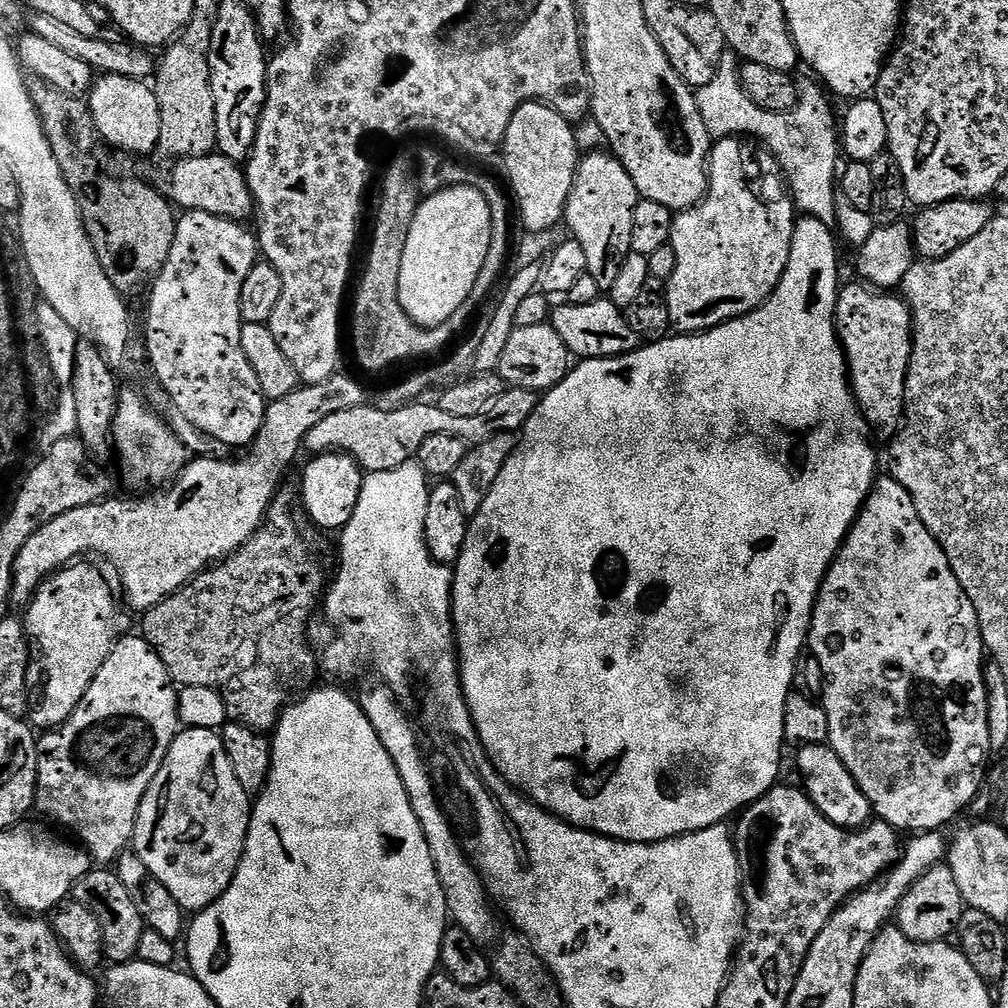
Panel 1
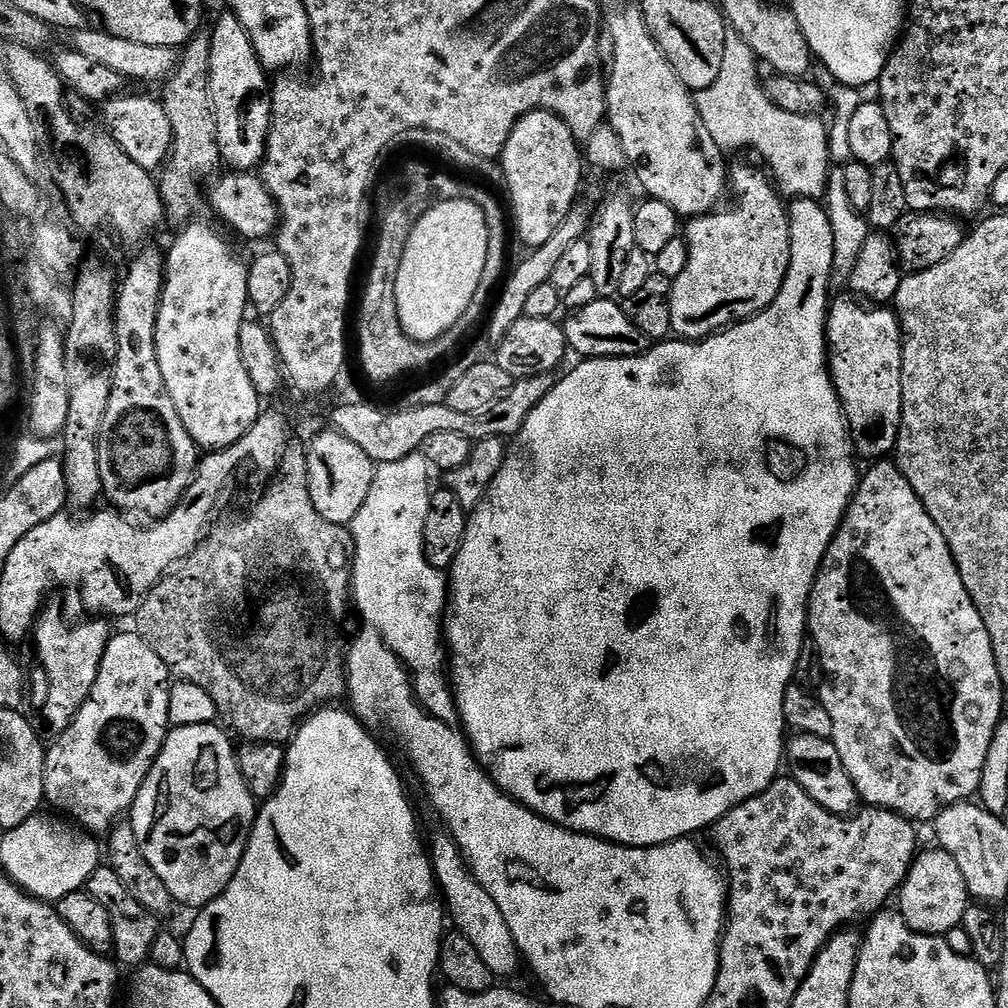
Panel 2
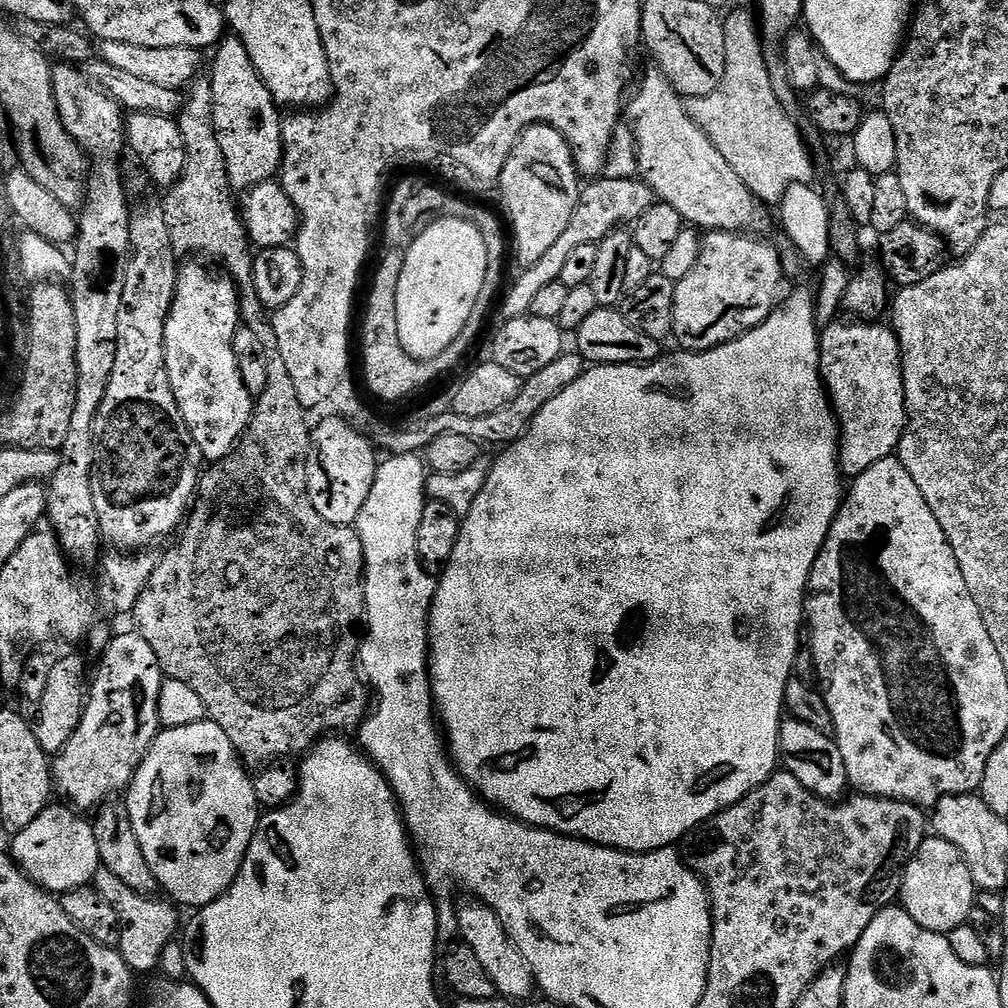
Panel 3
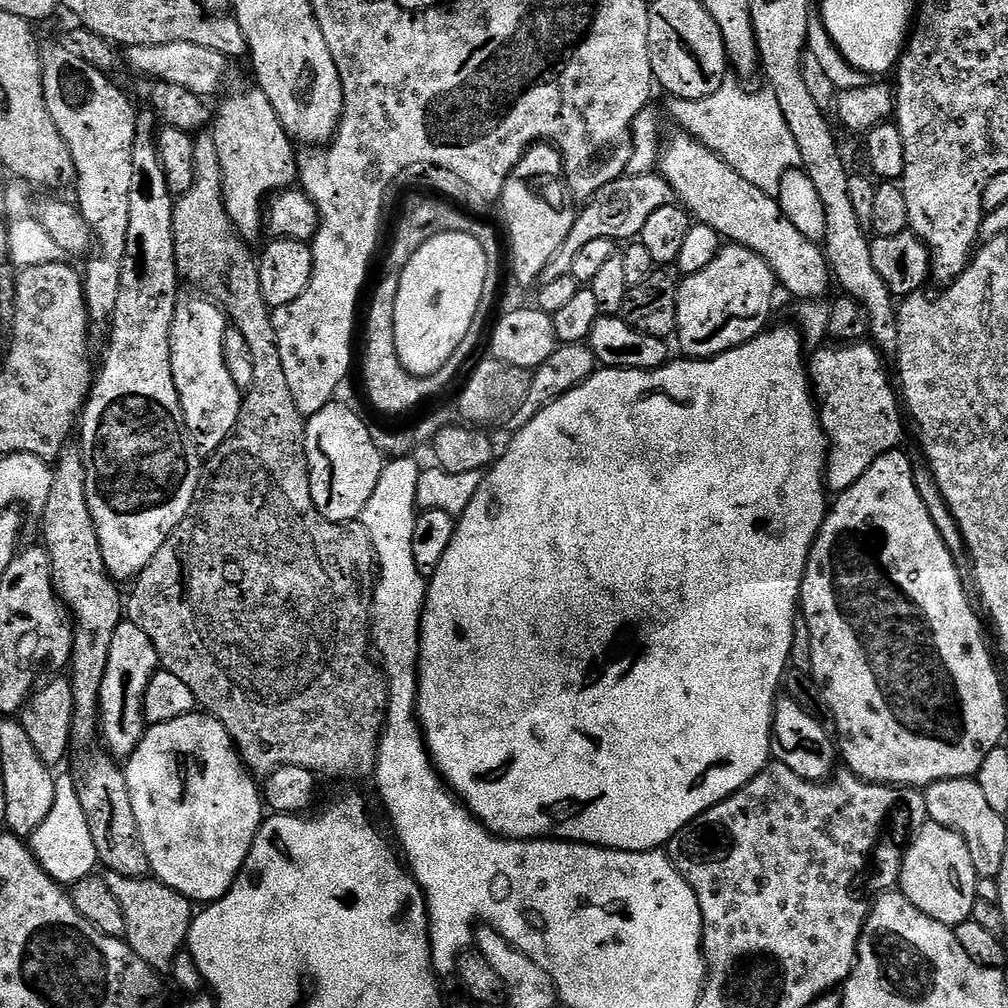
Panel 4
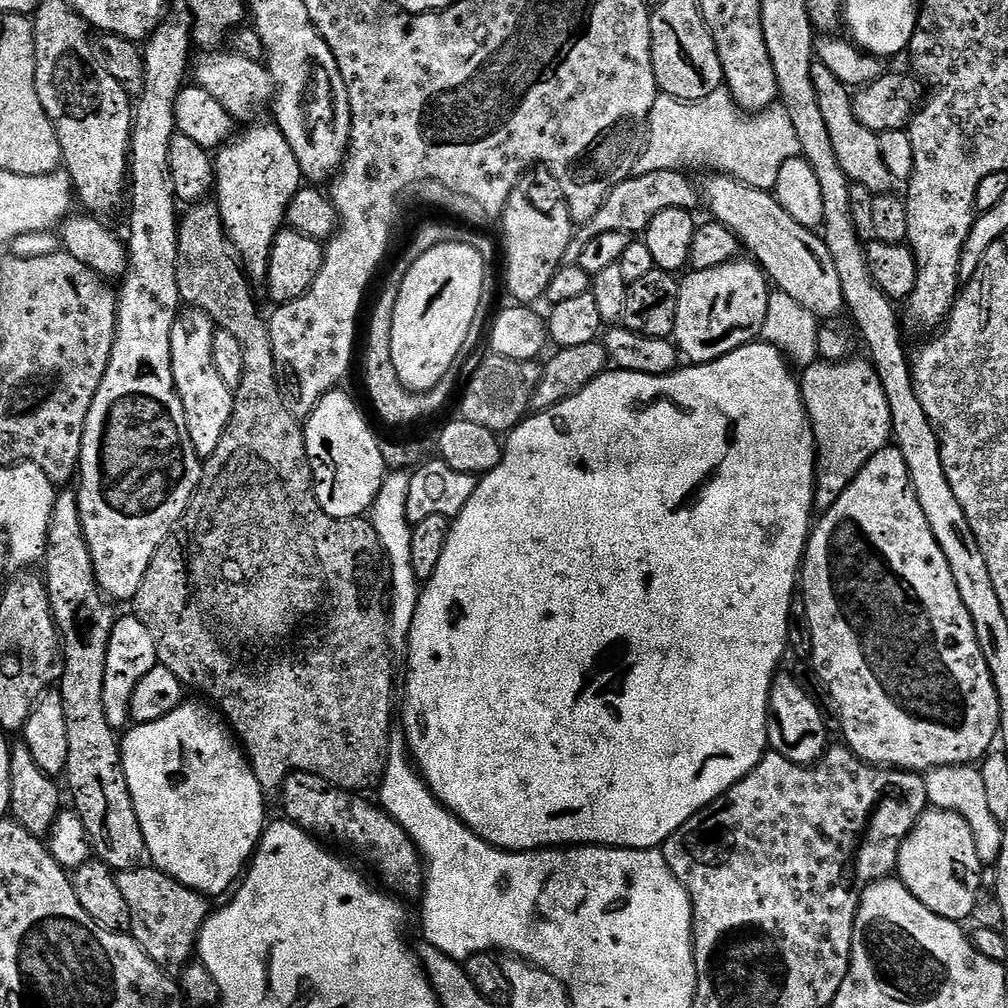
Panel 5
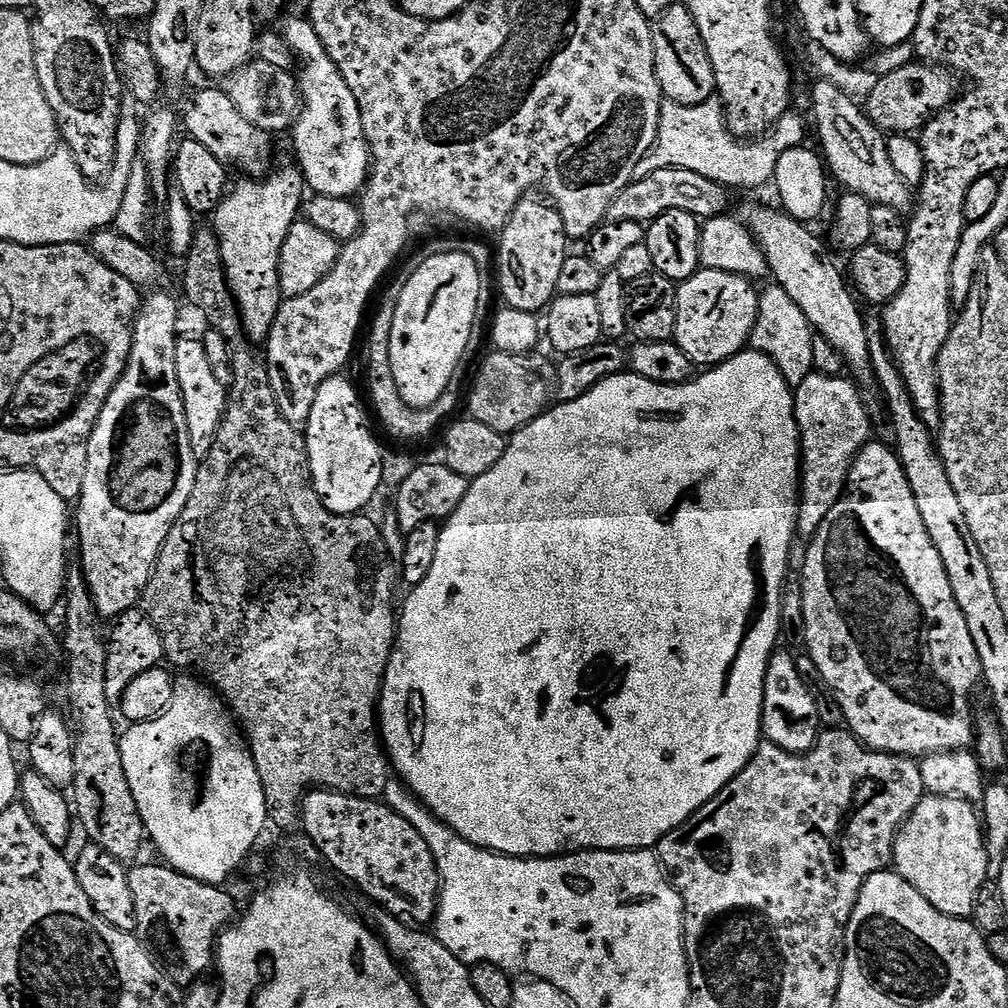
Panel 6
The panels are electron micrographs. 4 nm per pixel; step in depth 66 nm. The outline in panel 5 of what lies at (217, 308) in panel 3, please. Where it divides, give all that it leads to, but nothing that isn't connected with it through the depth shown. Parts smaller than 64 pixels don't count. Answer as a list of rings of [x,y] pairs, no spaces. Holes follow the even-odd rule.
[[[185,307],[177,316],[170,334],[170,362],[174,370],[174,386],[182,398],[182,410],[186,410],[186,430],[190,430],[190,442],[201,458],[207,458],[218,450],[218,442],[226,434],[228,424],[236,409],[234,389],[226,386],[214,364],[214,325],[212,319],[200,308]]]

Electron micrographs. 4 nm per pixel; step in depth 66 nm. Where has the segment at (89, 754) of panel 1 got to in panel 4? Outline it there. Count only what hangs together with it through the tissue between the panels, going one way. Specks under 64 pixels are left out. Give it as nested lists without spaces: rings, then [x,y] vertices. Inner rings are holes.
[[[122,622],[118,630],[114,630],[114,642],[110,642],[110,662],[106,662],[106,678],[102,678],[99,731],[102,740],[108,743],[107,751],[113,757],[131,756],[144,736],[144,695],[146,686],[150,686],[150,678],[158,670],[159,662],[152,640],[146,638],[138,626]]]

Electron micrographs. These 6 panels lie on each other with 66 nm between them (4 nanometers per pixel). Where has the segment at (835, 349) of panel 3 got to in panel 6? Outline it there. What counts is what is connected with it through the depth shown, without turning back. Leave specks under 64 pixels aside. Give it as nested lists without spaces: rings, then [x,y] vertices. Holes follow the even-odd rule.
[[[813,370],[806,382],[794,389],[800,427],[800,517],[796,530],[801,537],[815,536],[826,522],[826,514],[846,495],[852,463],[873,439],[872,416],[859,387],[847,375],[827,376]]]

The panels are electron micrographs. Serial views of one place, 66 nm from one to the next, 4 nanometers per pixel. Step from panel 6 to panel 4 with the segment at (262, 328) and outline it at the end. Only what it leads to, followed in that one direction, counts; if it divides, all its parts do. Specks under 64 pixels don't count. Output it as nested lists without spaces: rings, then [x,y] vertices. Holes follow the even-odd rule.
[[[258,86],[251,87],[236,88],[221,102],[220,109],[215,109],[210,134],[214,138],[214,146],[218,146],[226,212],[230,214],[241,237],[255,242],[260,231],[263,233],[266,228],[266,201],[270,194],[297,183],[298,152],[274,106],[270,106],[270,98],[266,98],[266,94]]]

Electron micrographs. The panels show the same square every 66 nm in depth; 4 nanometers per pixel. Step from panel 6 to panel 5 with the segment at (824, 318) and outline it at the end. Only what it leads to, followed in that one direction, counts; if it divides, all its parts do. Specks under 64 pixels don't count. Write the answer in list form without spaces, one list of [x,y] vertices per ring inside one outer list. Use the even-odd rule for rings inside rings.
[[[708,174],[704,180],[704,188],[702,184],[702,200],[705,205],[708,203],[708,208],[712,211],[711,219],[719,224],[724,224],[737,237],[745,253],[753,252],[753,254],[748,254],[754,257],[755,263],[764,269],[770,277],[771,283],[779,291],[790,294],[790,298],[794,298],[794,302],[806,306],[806,310],[813,312],[817,318],[836,316],[839,312],[845,311],[842,282],[838,279],[834,258],[830,258],[830,250],[826,250],[823,235],[819,231],[802,226],[802,222],[794,222],[794,218],[790,218],[790,214],[786,214],[786,210],[782,210],[782,206],[776,201],[775,195],[771,191],[744,185],[734,177]]]

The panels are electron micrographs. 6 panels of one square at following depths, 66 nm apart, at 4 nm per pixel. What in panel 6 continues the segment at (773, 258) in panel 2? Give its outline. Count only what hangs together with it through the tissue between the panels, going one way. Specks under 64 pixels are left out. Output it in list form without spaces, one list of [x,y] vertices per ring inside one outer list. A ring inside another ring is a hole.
[[[701,267],[690,279],[679,281],[676,290],[678,322],[674,343],[692,359],[693,365],[718,365],[745,351],[752,339],[759,306],[760,292],[747,276]]]

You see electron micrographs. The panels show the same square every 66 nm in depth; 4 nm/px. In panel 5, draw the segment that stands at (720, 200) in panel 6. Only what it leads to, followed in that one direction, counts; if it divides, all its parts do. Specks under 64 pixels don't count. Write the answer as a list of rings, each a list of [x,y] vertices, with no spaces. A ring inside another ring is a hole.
[[[670,169],[658,170],[657,173],[631,175],[628,179],[614,186],[606,198],[606,202],[586,223],[579,225],[578,231],[573,235],[570,246],[564,251],[564,264],[579,264],[582,246],[590,242],[590,238],[598,238],[598,234],[606,234],[606,230],[618,230],[629,234],[643,233],[654,214],[662,214],[662,210],[671,208],[695,209],[695,204],[701,203],[702,196],[690,181],[684,177],[683,171]]]

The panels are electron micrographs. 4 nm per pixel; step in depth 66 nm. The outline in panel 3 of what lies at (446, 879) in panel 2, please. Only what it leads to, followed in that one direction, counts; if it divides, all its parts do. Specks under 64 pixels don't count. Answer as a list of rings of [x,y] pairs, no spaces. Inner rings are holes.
[[[464,898],[456,904],[456,927],[458,936],[465,944],[469,944],[478,954],[478,962],[490,974],[497,993],[508,998],[525,998],[537,987],[537,977],[528,964],[528,959],[512,943],[510,934],[502,926],[498,914],[479,898]]]

